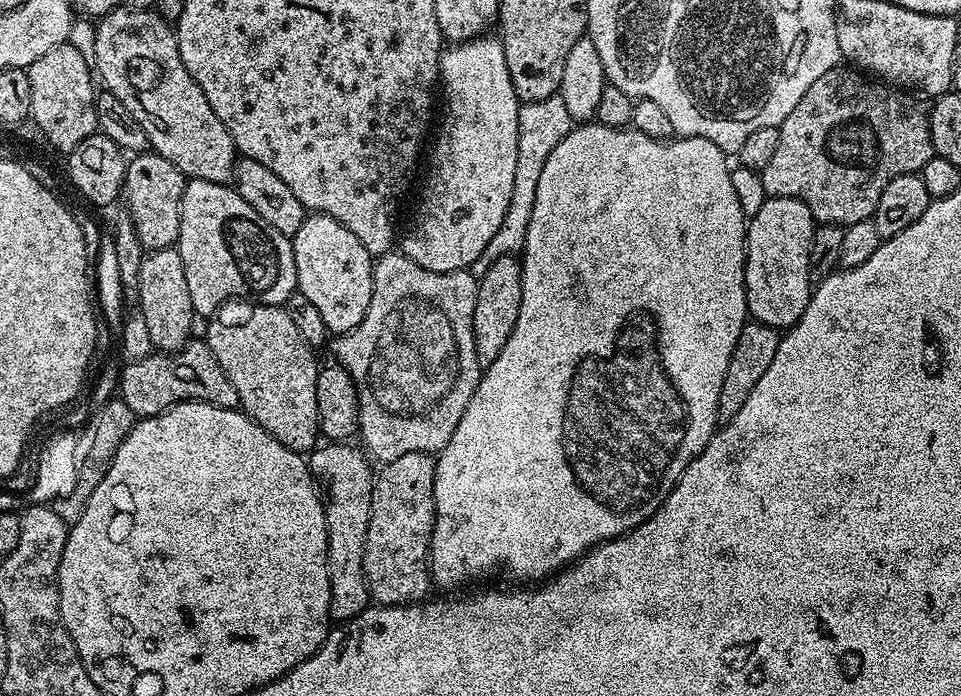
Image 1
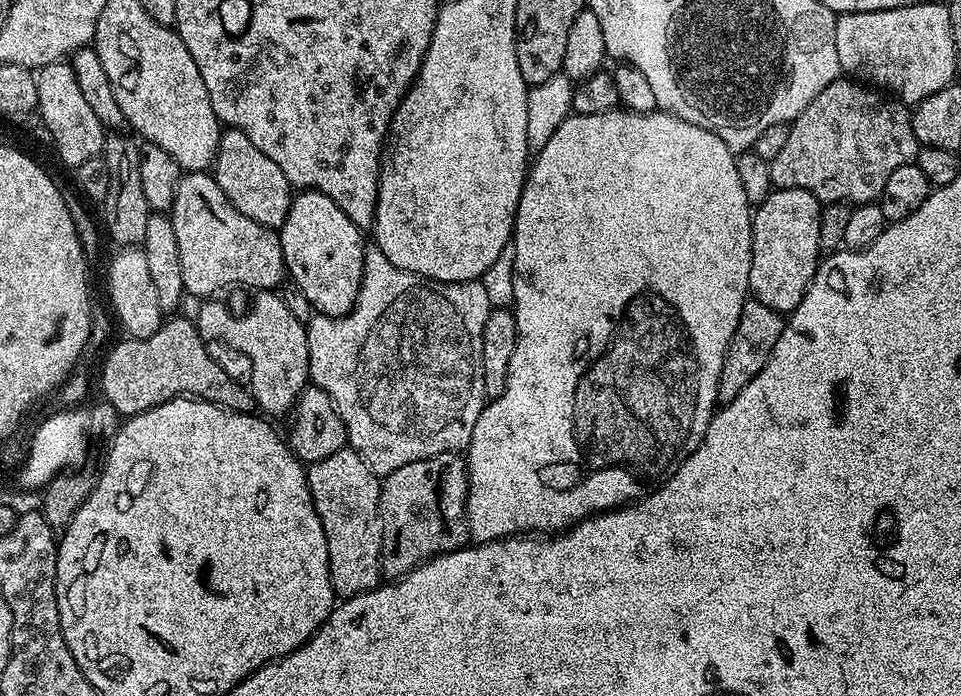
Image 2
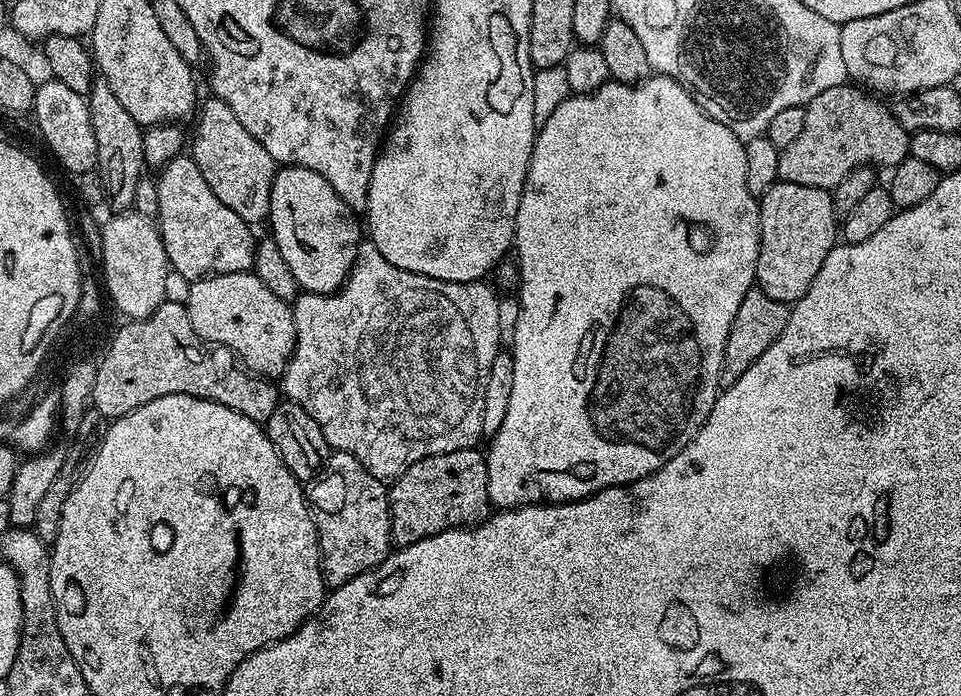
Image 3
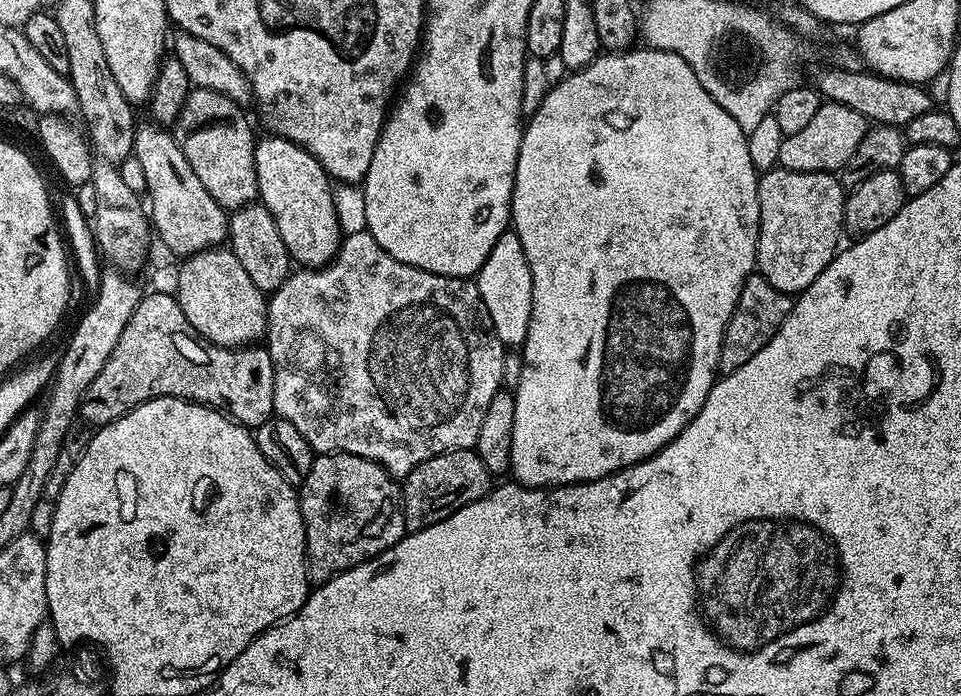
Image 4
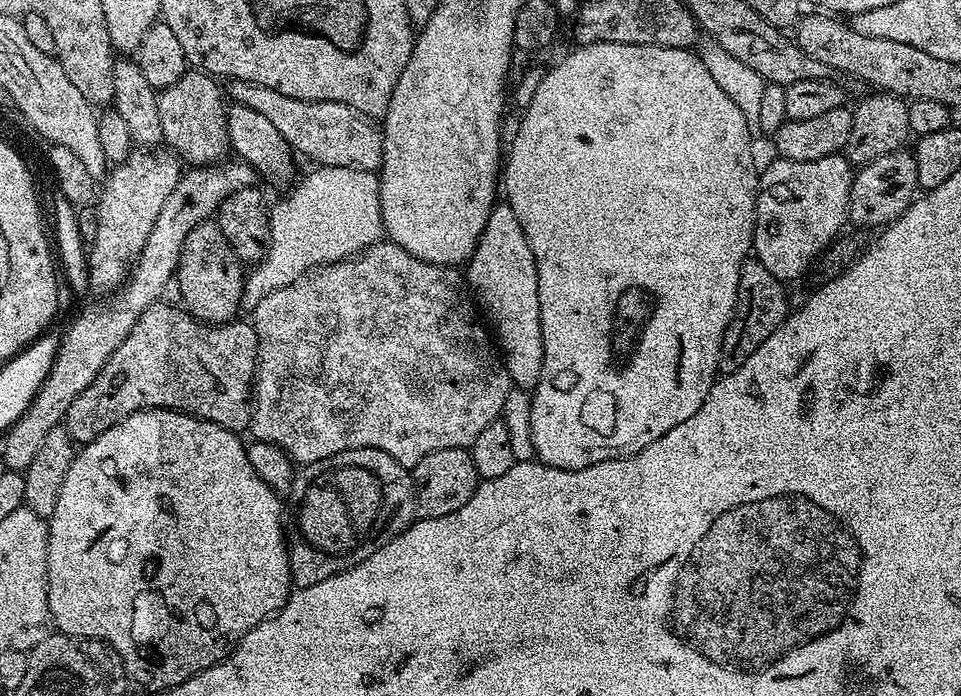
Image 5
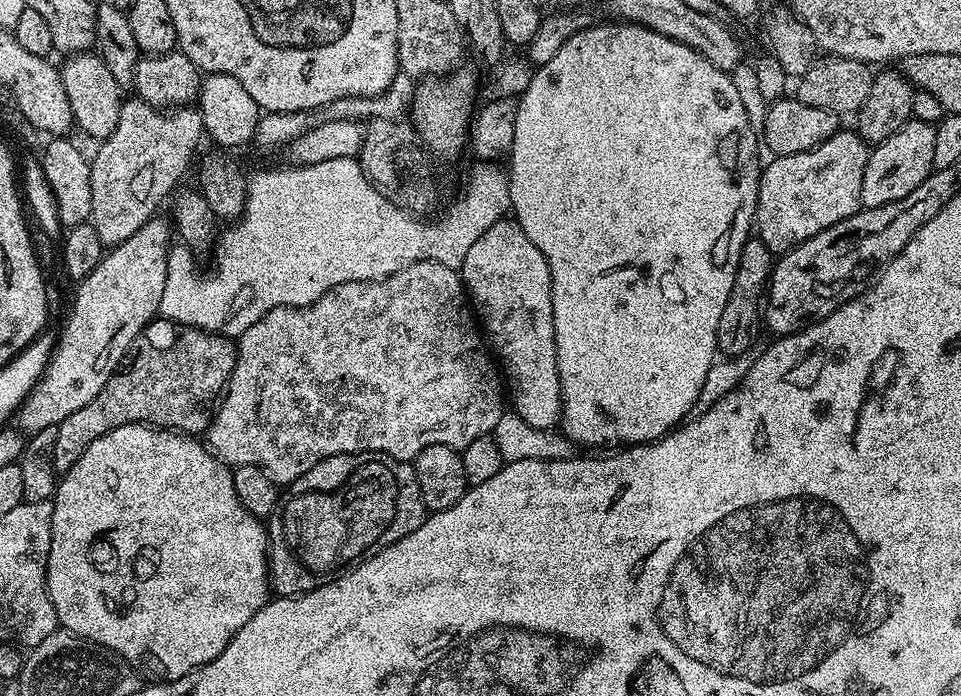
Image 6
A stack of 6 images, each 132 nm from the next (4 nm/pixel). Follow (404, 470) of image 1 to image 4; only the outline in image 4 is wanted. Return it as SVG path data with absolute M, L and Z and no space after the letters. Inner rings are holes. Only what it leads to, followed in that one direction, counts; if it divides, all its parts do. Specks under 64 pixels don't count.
M459 448L443 452L424 460L418 467L403 477L402 499L404 502L404 527L408 532L417 532L426 526L442 522L462 506L482 498L490 490L490 473L482 466L482 458L471 448Z

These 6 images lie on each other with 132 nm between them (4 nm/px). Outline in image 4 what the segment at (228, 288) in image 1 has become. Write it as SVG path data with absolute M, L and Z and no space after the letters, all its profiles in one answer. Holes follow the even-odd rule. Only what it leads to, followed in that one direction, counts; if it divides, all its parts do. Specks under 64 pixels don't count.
M147 123L137 127L134 158L142 162L142 171L146 173L146 204L155 235L157 232L161 242L179 258L205 252L207 248L221 247L228 238L229 213L210 198L198 174L194 174L190 162L186 162L186 154L182 154L175 135L167 127Z

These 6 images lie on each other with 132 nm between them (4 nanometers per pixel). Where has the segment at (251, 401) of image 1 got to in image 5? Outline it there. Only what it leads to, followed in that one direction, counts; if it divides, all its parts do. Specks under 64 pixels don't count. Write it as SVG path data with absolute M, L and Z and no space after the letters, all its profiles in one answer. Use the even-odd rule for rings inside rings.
M205 222L194 226L186 234L180 261L176 267L174 281L181 290L179 303L195 320L206 324L227 324L237 319L244 299L245 265L236 257L226 234L215 222Z

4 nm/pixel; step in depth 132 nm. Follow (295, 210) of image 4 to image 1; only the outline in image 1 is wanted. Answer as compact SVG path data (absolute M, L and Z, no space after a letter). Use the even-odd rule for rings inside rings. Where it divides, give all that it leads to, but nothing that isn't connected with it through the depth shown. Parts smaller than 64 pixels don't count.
M305 215L298 234L291 236L294 262L296 263L296 287L299 295L310 298L310 303L322 314L329 333L343 334L354 330L366 318L366 310L372 297L372 265L374 258L338 222L329 216Z

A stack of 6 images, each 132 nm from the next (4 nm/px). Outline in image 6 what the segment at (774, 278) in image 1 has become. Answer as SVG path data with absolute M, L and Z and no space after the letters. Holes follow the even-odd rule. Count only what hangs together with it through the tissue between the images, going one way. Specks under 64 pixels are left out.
M855 130L835 132L829 140L814 146L814 150L806 150L802 154L777 156L763 165L760 173L760 189L756 203L754 221L755 235L773 254L789 252L794 246L814 238L814 234L822 234L830 226L840 220L850 218L859 212L862 205L862 174L866 174L866 162L870 148Z

